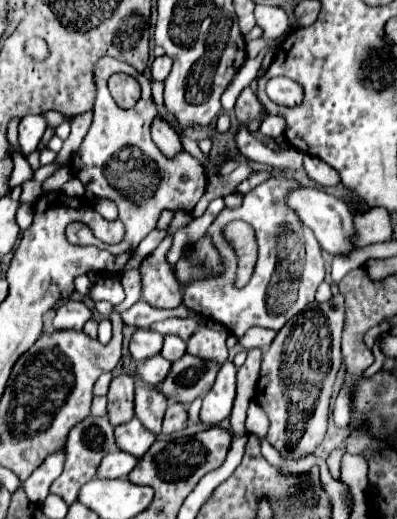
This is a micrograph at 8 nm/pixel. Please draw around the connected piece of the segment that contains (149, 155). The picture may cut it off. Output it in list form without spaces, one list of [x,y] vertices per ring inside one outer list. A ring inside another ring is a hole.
[[[102,58],[96,64],[96,104],[94,104],[94,122],[84,136],[78,152],[70,160],[72,174],[84,184],[88,192],[98,198],[108,198],[118,206],[118,218],[126,226],[126,240],[120,244],[104,244],[98,240],[92,230],[80,222],[70,224],[68,240],[82,246],[98,246],[112,254],[134,250],[158,224],[158,218],[164,210],[192,210],[200,200],[200,162],[186,150],[178,152],[174,158],[166,158],[150,138],[150,124],[156,116],[156,106],[152,100],[150,80],[136,72],[130,64]],[[116,72],[126,72],[134,76],[142,88],[142,98],[130,110],[116,106],[108,92],[108,78]]]

